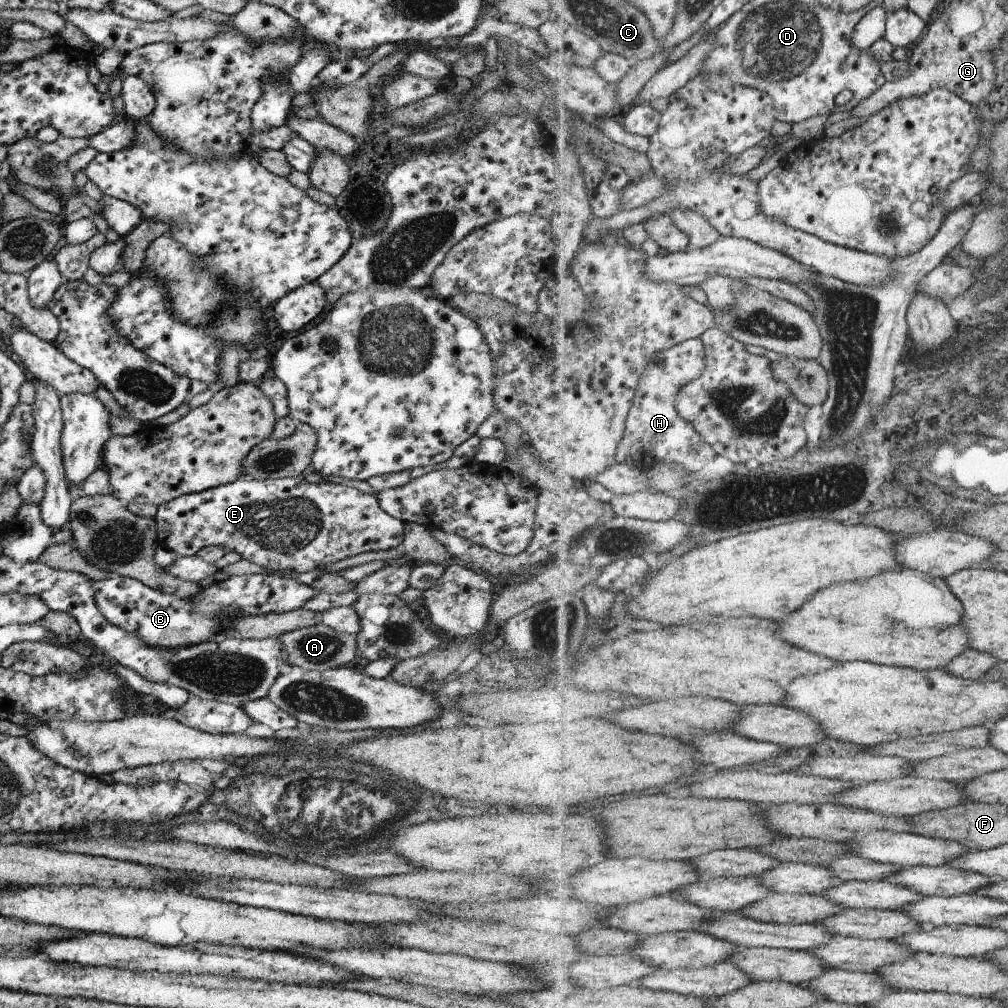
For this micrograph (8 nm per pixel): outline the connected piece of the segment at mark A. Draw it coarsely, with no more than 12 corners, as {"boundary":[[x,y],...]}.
{"boundary":[[318,622],[281,634],[286,664],[322,672],[357,656],[353,635]]}

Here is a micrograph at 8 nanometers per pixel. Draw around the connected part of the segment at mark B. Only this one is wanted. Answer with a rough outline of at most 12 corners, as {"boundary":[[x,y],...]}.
{"boundary":[[278,574],[231,576],[193,598],[108,575],[97,610],[145,646],[221,637],[223,614],[301,609],[317,593]]}

